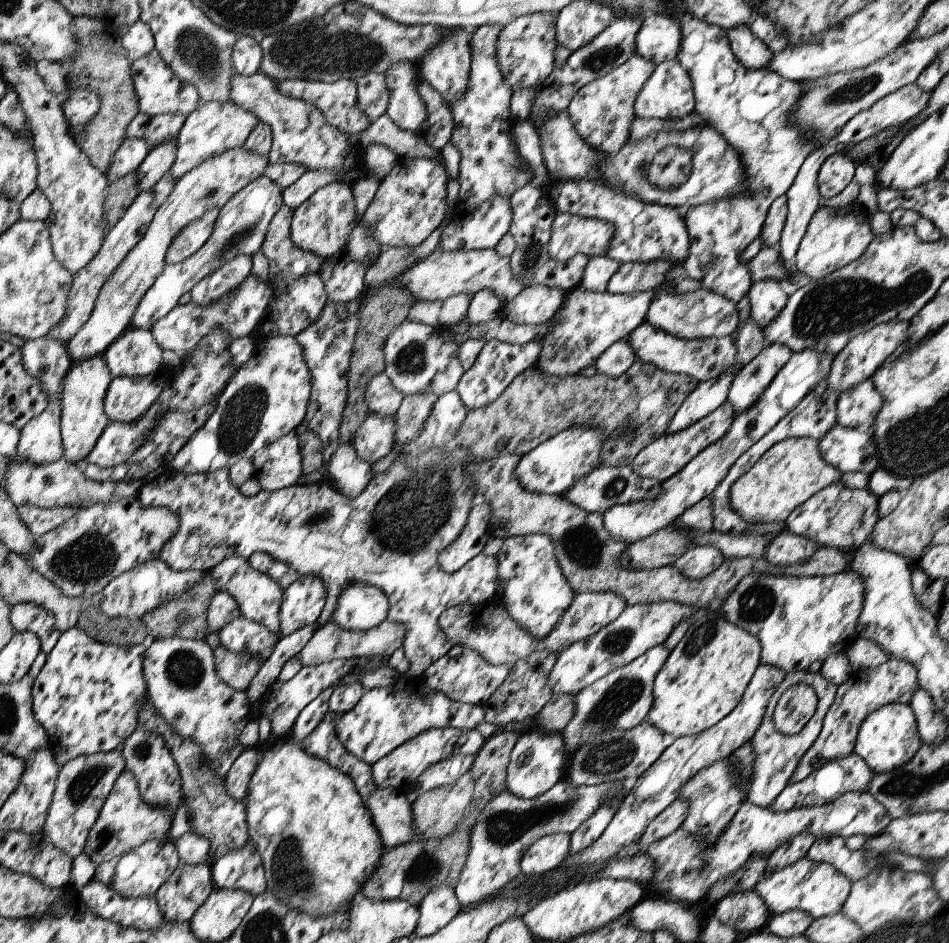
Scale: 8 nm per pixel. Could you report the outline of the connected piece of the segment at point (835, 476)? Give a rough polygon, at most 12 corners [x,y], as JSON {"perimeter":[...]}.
{"perimeter":[[819,442],[774,444],[730,488],[750,525],[788,516],[841,473]]}

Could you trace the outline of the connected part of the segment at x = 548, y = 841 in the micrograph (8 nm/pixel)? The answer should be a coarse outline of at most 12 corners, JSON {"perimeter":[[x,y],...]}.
{"perimeter":[[571,836],[541,837],[522,854],[522,874],[538,876],[569,856]]}

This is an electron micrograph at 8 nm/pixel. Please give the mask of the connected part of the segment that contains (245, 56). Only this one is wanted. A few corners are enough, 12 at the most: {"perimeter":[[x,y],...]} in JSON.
{"perimeter":[[244,34],[233,48],[233,70],[259,72],[259,37]]}

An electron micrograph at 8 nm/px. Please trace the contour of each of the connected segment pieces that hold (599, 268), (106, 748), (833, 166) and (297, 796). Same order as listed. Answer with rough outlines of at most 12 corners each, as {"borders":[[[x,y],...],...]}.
{"borders":[[[605,255],[590,257],[580,288],[607,292],[620,264]],[[61,634],[33,712],[64,767],[139,726],[148,641]],[[845,153],[830,156],[820,168],[823,199],[840,194],[855,178]],[[290,738],[247,785],[268,889],[320,917],[381,862],[352,778]]]}

